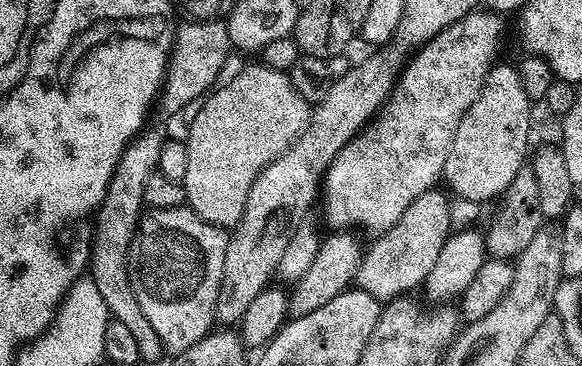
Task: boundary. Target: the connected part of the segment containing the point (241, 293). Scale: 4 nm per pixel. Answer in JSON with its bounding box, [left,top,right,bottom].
[214,43,414,325]

